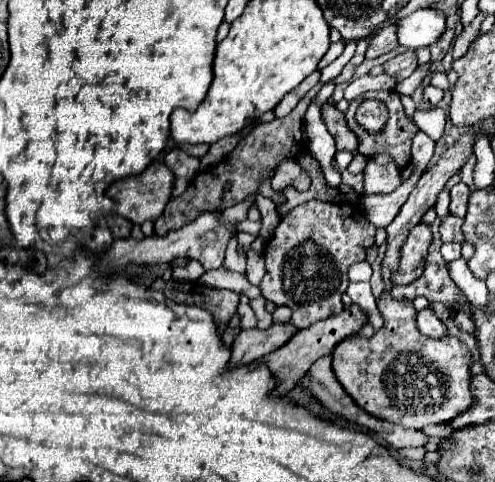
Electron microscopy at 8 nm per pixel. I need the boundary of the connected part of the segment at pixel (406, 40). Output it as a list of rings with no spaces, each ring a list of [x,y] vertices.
[[[436,8],[416,10],[414,14],[398,20],[398,46],[428,48],[446,28],[446,16]]]

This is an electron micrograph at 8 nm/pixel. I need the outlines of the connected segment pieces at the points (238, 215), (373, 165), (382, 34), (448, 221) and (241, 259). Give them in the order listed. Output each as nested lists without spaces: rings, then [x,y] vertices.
[[[254,196],[252,198],[248,198],[248,200],[244,200],[242,204],[236,204],[236,206],[232,206],[232,208],[228,208],[228,210],[222,210],[222,218],[226,220],[226,222],[240,222],[240,220],[246,220],[246,214],[248,214],[248,210],[250,210],[250,206],[254,204]]]
[[[388,154],[368,156],[364,168],[364,190],[366,194],[388,194],[400,186],[400,170]]]
[[[390,24],[386,28],[382,28],[368,44],[366,50],[366,58],[378,58],[390,50],[396,48],[396,24]]]
[[[448,214],[442,224],[440,224],[440,238],[442,242],[464,242],[464,234],[462,234],[462,218]]]
[[[234,238],[230,240],[230,244],[228,244],[228,248],[226,248],[224,268],[232,270],[232,272],[244,274],[244,268],[246,268],[246,256],[244,256],[244,254],[238,254],[238,250],[234,250]]]

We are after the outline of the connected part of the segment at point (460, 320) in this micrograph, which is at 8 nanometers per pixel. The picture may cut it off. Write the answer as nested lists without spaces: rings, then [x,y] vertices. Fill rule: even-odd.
[[[458,312],[456,316],[454,316],[454,324],[460,328],[460,332],[468,332],[468,334],[476,334],[476,326],[474,326],[474,322],[472,322],[472,318],[466,314],[466,312]]]

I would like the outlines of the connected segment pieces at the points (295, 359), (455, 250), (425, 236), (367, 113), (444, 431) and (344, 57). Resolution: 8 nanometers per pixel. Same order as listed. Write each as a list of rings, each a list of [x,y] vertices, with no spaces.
[[[350,304],[340,314],[334,314],[330,318],[326,318],[326,320],[320,320],[320,322],[316,322],[316,324],[304,328],[304,330],[298,330],[284,346],[280,346],[278,350],[274,350],[272,354],[266,354],[260,362],[268,364],[270,370],[274,372],[274,376],[280,378],[276,394],[288,394],[306,376],[306,372],[310,370],[310,366],[318,358],[330,356],[336,344],[340,344],[348,336],[358,334],[366,322],[368,322],[368,314],[358,304]]]
[[[442,244],[440,254],[446,262],[452,262],[452,260],[460,258],[460,244]]]
[[[418,224],[410,230],[404,246],[400,248],[398,270],[392,276],[392,282],[396,286],[412,284],[414,280],[418,280],[422,276],[430,242],[432,242],[432,232],[430,232],[428,224]]]
[[[364,100],[356,110],[356,122],[368,134],[380,134],[388,120],[388,108],[382,100]]]
[[[434,424],[434,426],[426,426],[424,434],[430,438],[448,438],[452,430],[448,430],[448,424]]]
[[[346,44],[346,48],[344,48],[344,52],[332,62],[332,64],[328,64],[324,70],[322,70],[322,76],[320,76],[320,84],[326,84],[328,80],[332,80],[332,78],[336,78],[340,72],[342,72],[342,68],[344,68],[344,64],[354,56],[354,50],[356,50],[356,44]]]

